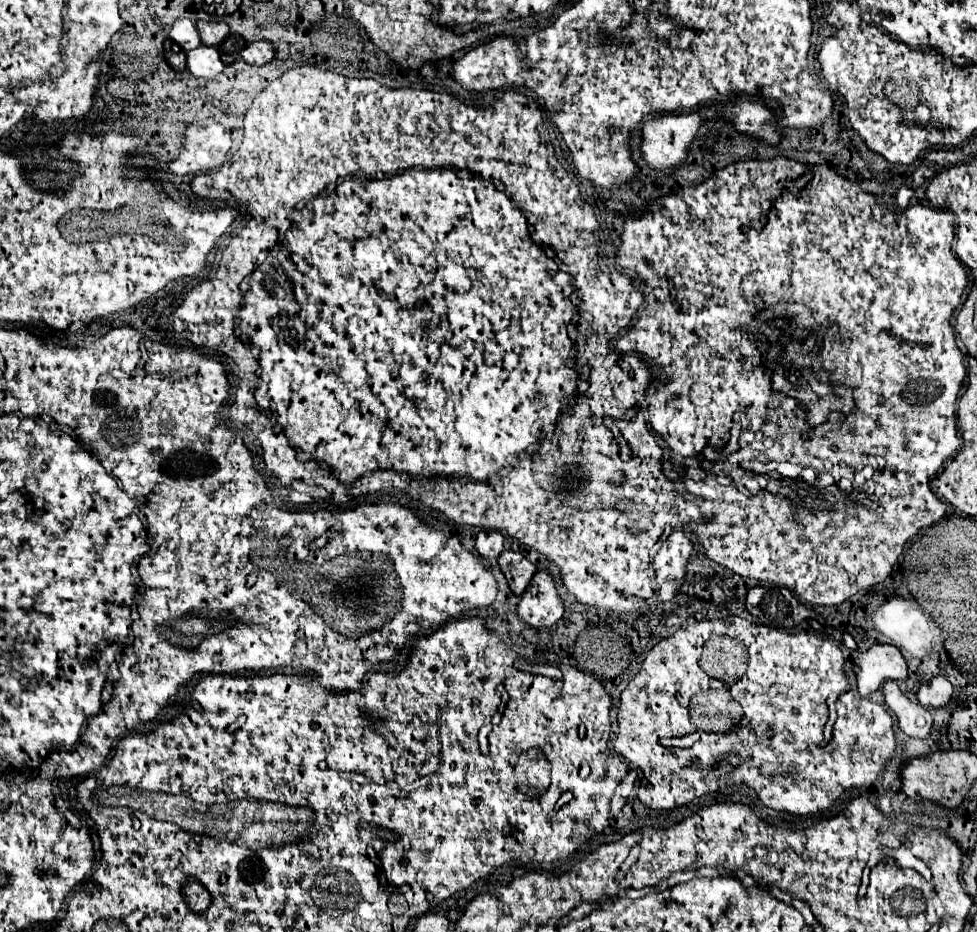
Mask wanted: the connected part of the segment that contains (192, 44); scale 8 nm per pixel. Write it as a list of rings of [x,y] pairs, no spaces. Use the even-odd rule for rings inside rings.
[[[179,18],[173,28],[171,28],[171,38],[183,48],[183,50],[195,50],[201,46],[201,38],[199,38],[199,30],[195,26],[195,22],[187,20],[187,18]]]

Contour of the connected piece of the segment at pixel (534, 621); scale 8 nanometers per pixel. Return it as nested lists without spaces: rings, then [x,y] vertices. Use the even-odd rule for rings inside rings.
[[[539,570],[527,586],[517,614],[531,628],[551,628],[563,616],[563,602],[549,572]]]

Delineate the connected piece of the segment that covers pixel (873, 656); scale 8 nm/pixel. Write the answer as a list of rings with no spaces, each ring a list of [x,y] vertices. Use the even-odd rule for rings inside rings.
[[[875,644],[855,660],[857,688],[863,698],[877,692],[887,680],[907,680],[907,660],[893,644]]]

